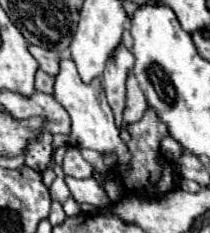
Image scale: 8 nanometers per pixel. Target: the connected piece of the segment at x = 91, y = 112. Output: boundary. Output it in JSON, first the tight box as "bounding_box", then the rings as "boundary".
{"bounding_box":[55,58,131,168],"boundary":[[[63,58],[61,60],[61,72],[55,78],[55,100],[69,112],[71,116],[71,146],[77,148],[93,148],[105,156],[115,156],[117,158],[117,166],[127,168],[131,162],[131,152],[127,148],[127,144],[121,140],[119,136],[119,128],[115,126],[113,120],[113,112],[107,104],[103,86],[99,80],[93,80],[93,84],[85,84],[79,74],[77,68],[73,64],[71,58]]]}

